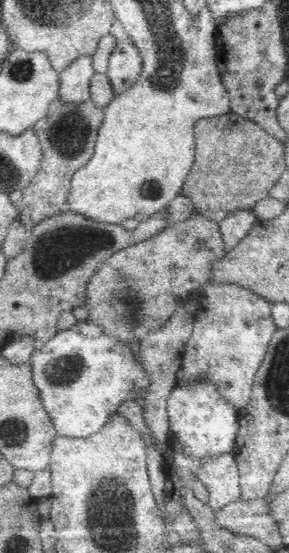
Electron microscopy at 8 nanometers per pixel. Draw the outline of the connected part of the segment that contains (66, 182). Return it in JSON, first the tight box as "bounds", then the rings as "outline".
{"bounds":[16,98,105,230],"outline":[[[59,98],[51,104],[47,117],[33,126],[42,148],[42,162],[38,174],[22,190],[21,200],[16,204],[18,219],[32,230],[43,219],[55,216],[67,208],[72,176],[93,156],[97,130],[103,122],[105,109],[89,99],[83,104],[67,104]]]}

